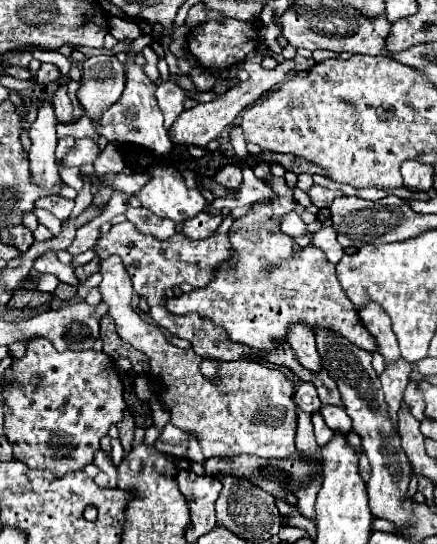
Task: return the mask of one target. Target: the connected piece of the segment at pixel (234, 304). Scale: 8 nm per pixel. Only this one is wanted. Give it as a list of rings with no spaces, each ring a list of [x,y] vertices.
[[[270,177],[266,183],[276,191],[270,205],[254,205],[252,211],[246,217],[236,219],[228,231],[234,247],[232,261],[216,271],[208,287],[194,289],[174,301],[166,301],[164,307],[174,315],[194,311],[208,317],[216,325],[222,325],[232,341],[246,343],[260,351],[276,347],[276,339],[286,339],[292,323],[304,323],[314,329],[328,327],[360,349],[374,353],[376,341],[360,323],[358,311],[346,297],[340,281],[336,279],[334,265],[328,263],[324,251],[308,245],[300,253],[292,255],[292,237],[280,231],[280,217],[296,207],[292,189],[286,187],[284,177]]]

